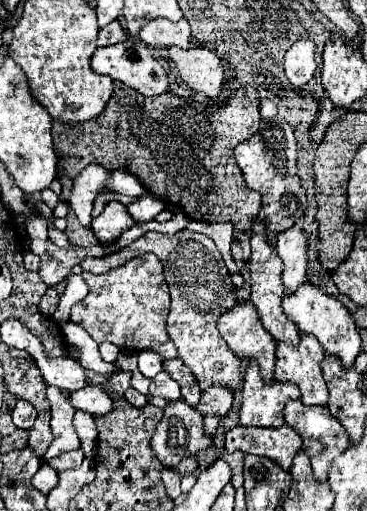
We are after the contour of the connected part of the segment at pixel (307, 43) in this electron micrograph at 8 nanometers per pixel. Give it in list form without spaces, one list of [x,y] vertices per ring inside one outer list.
[[[311,39],[295,41],[285,53],[285,67],[297,67],[297,87],[309,83],[317,69],[313,41]]]

